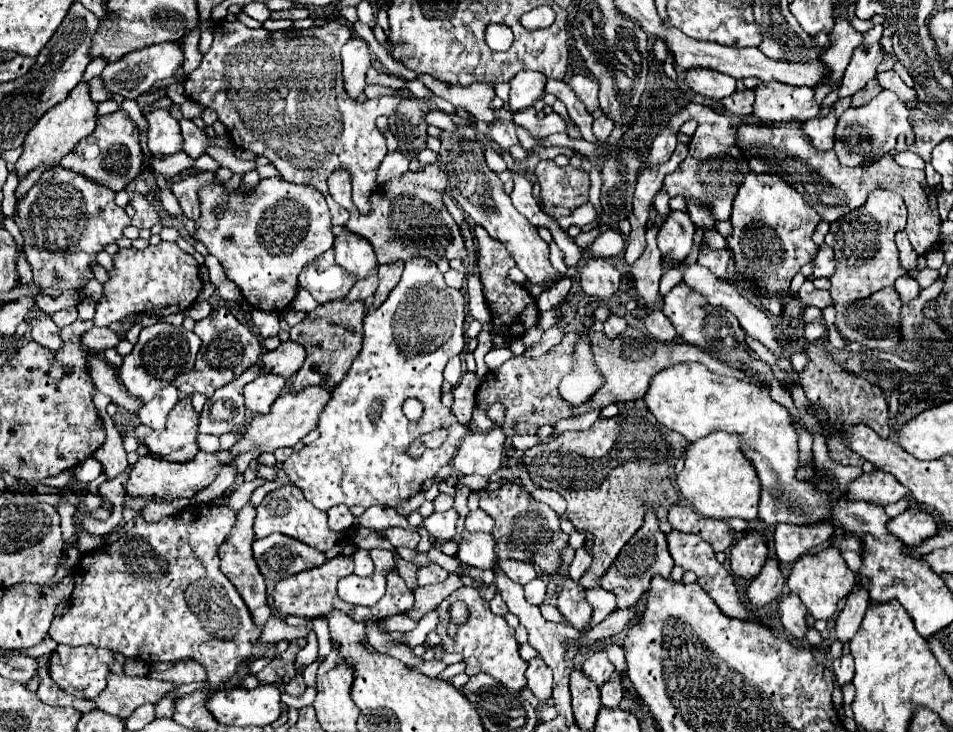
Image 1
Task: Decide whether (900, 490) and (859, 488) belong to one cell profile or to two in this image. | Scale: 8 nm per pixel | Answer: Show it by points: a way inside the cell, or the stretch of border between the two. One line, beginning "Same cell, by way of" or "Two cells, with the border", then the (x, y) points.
Same cell, by way of (890, 497)

